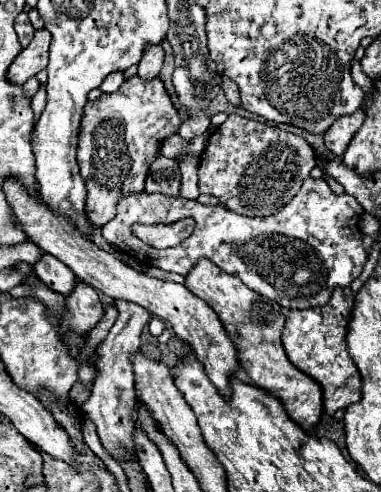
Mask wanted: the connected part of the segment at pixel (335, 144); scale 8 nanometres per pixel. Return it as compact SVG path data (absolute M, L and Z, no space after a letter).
M364 109L354 111L352 115L342 115L338 121L332 123L332 127L328 127L328 131L324 133L324 145L338 157L342 157L342 153L346 151L350 139L354 137L354 133L360 129L360 125L364 123Z

